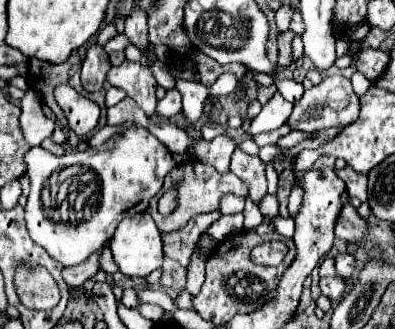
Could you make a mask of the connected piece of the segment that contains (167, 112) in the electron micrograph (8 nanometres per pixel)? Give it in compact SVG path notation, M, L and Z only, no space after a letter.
M177 88L167 90L165 98L157 102L157 118L159 120L171 120L181 112L181 94Z

